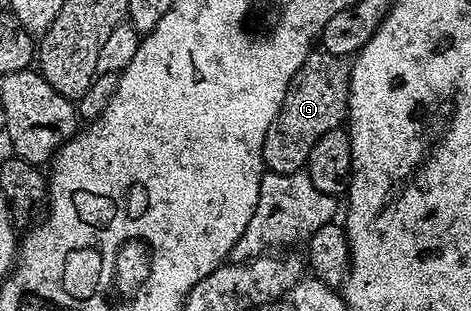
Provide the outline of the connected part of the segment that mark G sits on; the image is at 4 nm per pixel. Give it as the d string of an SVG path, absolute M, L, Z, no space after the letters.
M312 50L307 55L297 74L293 74L285 90L281 110L277 110L277 118L273 118L265 134L263 163L266 171L289 174L306 169L313 142L317 142L321 134L329 134L329 130L340 127L346 121L350 81L351 65L344 57L322 50Z

